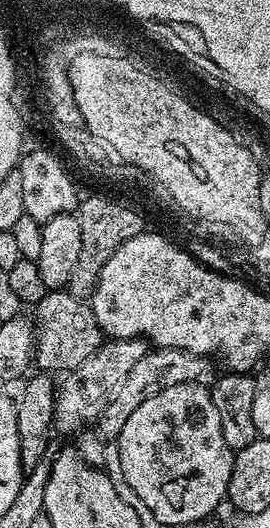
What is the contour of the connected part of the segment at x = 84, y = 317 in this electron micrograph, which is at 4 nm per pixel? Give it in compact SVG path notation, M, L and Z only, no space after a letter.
M68 289L51 290L37 303L33 357L38 371L68 372L79 368L79 364L83 364L87 356L91 356L100 348L102 341L103 335L93 315L92 305L86 299L71 296Z

